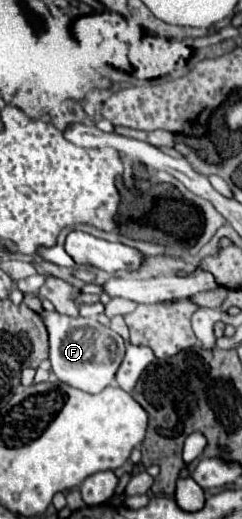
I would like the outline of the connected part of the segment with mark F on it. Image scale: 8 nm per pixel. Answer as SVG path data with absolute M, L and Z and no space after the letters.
M43 312L45 326L49 330L49 360L55 376L83 392L97 394L115 380L115 372L125 356L125 340L91 318L69 318L59 312Z

